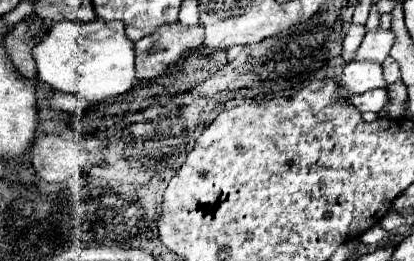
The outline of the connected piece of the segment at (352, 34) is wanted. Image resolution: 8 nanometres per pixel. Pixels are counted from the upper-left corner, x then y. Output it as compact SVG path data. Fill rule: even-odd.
M353 23L353 25L349 27L349 31L347 31L345 39L343 39L343 59L351 59L351 57L353 57L353 53L355 53L355 49L359 47L363 35L365 35L365 27L361 27L361 25L357 25L357 23Z

